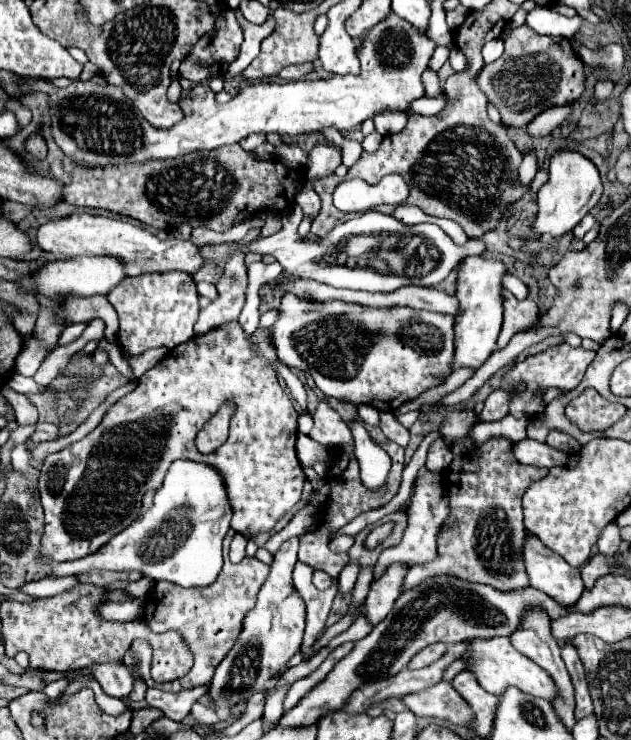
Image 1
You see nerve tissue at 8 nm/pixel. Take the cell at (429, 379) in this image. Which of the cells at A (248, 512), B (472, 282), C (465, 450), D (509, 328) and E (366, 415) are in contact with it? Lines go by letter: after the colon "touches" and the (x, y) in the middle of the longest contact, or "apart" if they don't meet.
A: touches (272, 345)
B: touches (455, 343)
C: apart
D: apart
E: touches (369, 405)

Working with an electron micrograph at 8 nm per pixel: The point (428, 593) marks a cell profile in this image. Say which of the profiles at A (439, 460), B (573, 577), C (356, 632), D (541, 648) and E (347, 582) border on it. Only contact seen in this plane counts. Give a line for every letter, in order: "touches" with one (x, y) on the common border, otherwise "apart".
A: apart
B: touches (549, 596)
C: touches (364, 637)
D: touches (527, 609)
E: apart

